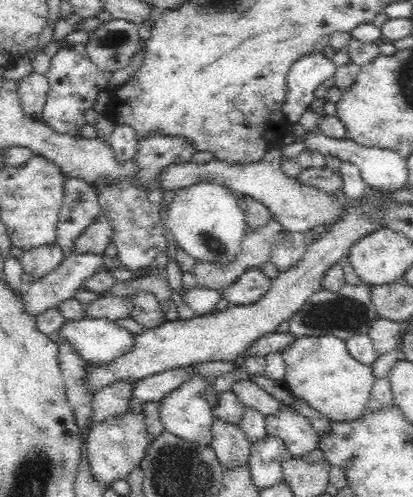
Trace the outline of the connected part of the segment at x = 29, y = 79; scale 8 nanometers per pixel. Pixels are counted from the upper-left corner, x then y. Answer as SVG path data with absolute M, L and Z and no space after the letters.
M31 73L27 77L16 82L17 97L21 111L25 116L32 118L34 122L41 122L41 113L46 103L48 81L45 75Z

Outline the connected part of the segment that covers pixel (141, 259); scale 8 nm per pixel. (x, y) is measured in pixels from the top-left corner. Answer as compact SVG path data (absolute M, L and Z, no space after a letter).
M114 185L97 192L101 210L110 215L115 226L111 246L117 249L118 260L128 269L142 269L162 261L171 248L160 217L162 205L150 202L148 193L146 189L130 185Z

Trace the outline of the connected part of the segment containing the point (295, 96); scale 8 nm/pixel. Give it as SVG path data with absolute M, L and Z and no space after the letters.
M321 54L301 58L291 68L287 76L287 97L283 106L283 114L291 125L299 123L302 115L310 110L312 102L315 102L315 90L323 84L326 79L332 78L338 66L334 65L330 59Z

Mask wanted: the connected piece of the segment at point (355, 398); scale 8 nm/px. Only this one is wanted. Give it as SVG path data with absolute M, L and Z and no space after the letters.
M301 336L282 348L286 374L283 384L293 396L305 398L331 421L352 422L367 410L375 380L370 365L350 354L346 340L337 336Z

